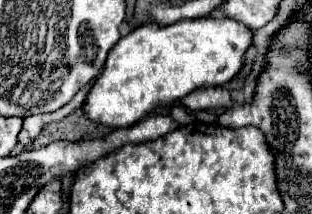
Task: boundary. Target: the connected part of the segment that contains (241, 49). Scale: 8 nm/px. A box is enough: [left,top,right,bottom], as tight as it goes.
[86,18,252,128]

